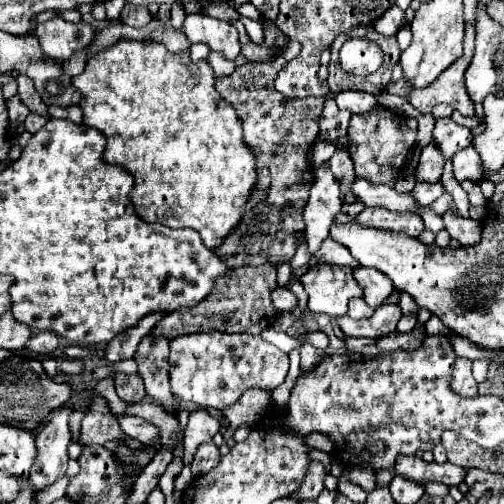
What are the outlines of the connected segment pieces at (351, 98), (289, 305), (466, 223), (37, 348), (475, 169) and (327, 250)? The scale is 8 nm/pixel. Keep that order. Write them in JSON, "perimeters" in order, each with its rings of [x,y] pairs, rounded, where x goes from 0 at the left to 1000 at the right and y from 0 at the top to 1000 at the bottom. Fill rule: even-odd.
{"perimeters":[[[[700,179],[669,187],[665,202],[673,214],[685,214],[700,226],[724,226],[724,222],[736,222],[752,210],[748,190],[740,190],[732,183],[700,183]]],[[[546,571],[538,595],[542,595],[542,607],[546,607],[554,619],[581,615],[581,611],[589,607],[589,591],[585,591],[569,571]]],[[[887,417],[879,425],[883,437],[883,456],[895,464],[899,476],[911,476],[911,484],[935,488],[946,484],[954,472],[954,440],[938,433],[919,433],[915,425]]],[[[77,659],[77,663],[58,671],[54,690],[65,694],[65,698],[77,698],[77,702],[101,702],[113,690],[113,679],[117,679],[113,663],[105,663],[105,659]]],[[[927,290],[899,310],[899,341],[907,361],[946,357],[946,349],[954,349],[954,310],[946,310],[938,290]]],[[[649,472],[637,488],[637,496],[625,504],[625,512],[645,516],[649,524],[669,524],[669,528],[692,528],[692,532],[712,532],[708,516],[700,516],[700,508],[692,504],[692,496],[685,488],[677,488],[673,480]]]]}

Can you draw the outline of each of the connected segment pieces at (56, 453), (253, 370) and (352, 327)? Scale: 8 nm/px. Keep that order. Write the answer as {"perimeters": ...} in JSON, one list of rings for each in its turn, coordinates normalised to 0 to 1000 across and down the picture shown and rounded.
{"perimeters":[[[[113,810],[101,817],[97,841],[89,841],[73,861],[73,909],[58,933],[58,952],[69,976],[97,968],[113,948],[129,944],[133,933],[133,885],[137,885],[137,845],[141,810]]],[[[391,659],[383,667],[351,667],[339,675],[339,774],[363,798],[383,798],[399,810],[442,813],[466,802],[490,770],[522,770],[546,774],[562,762],[573,734],[573,706],[565,706],[554,690],[526,679],[518,667],[470,667],[446,659]]],[[[772,603],[772,607],[748,611],[744,623],[728,635],[700,635],[692,627],[677,627],[669,631],[669,647],[681,655],[685,667],[752,671],[752,667],[784,659],[792,631],[796,631],[792,603]]]]}

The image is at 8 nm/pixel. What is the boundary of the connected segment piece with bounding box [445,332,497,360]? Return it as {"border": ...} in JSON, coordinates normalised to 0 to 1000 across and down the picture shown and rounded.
{"border":[[[891,659],[883,667],[887,667],[891,683],[899,683],[899,694],[903,694],[907,706],[927,706],[935,714],[946,714],[946,710],[966,710],[970,714],[970,710],[986,706],[986,698],[978,698],[978,694],[954,694],[942,683],[935,683],[927,671],[915,671],[915,667],[899,663],[899,659]]]}

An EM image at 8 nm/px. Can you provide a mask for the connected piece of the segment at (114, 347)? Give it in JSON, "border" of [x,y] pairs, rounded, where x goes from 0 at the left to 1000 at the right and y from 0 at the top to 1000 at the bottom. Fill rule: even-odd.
{"border":[[[300,619],[292,623],[268,651],[252,651],[244,663],[232,663],[212,687],[208,687],[208,714],[236,718],[248,710],[264,710],[272,698],[272,687],[284,667],[292,667],[304,647],[323,631],[323,619]]]}

